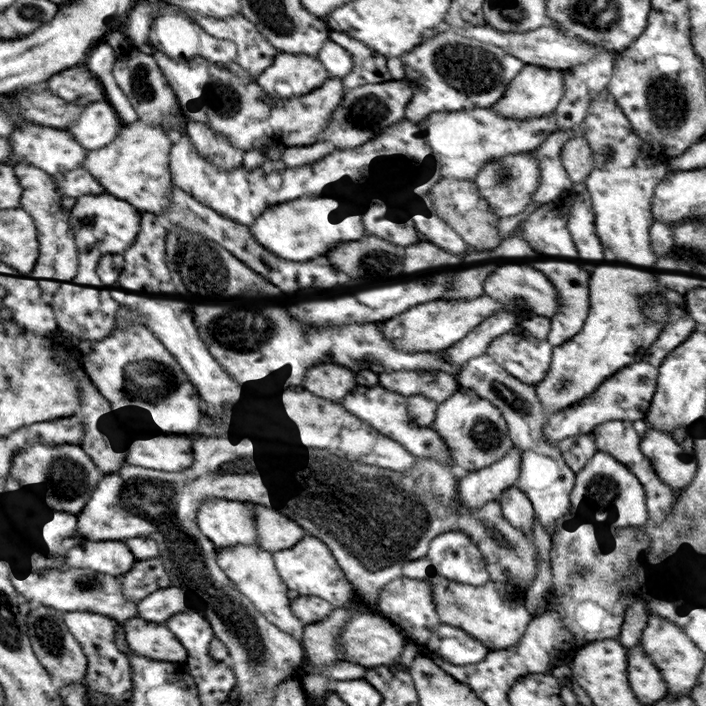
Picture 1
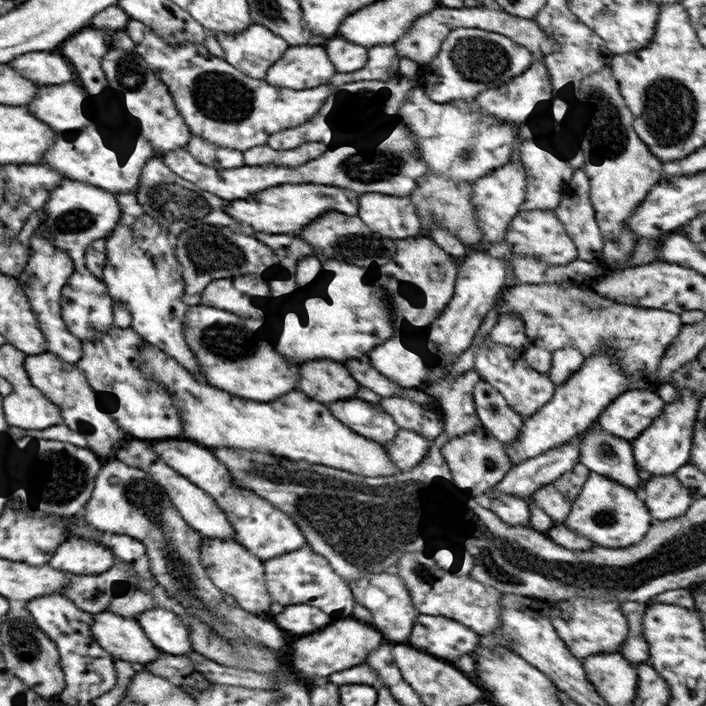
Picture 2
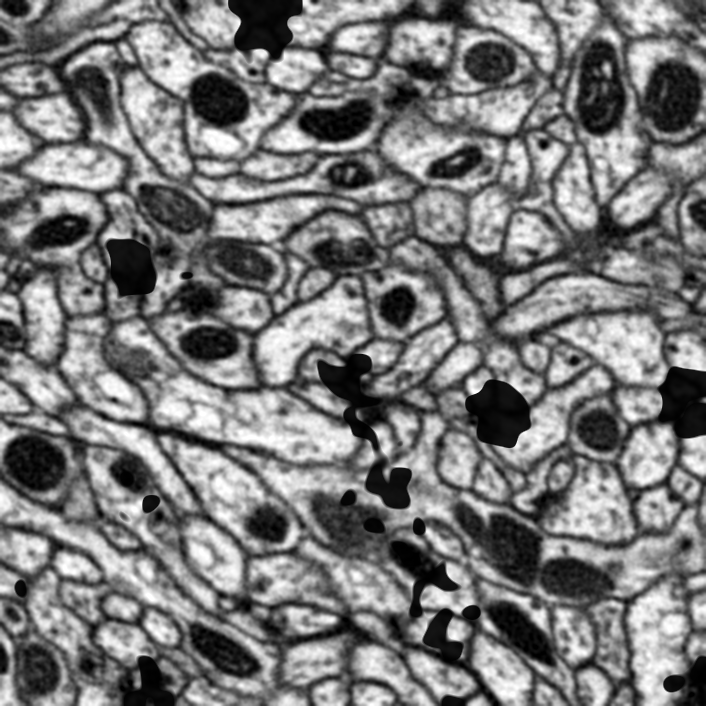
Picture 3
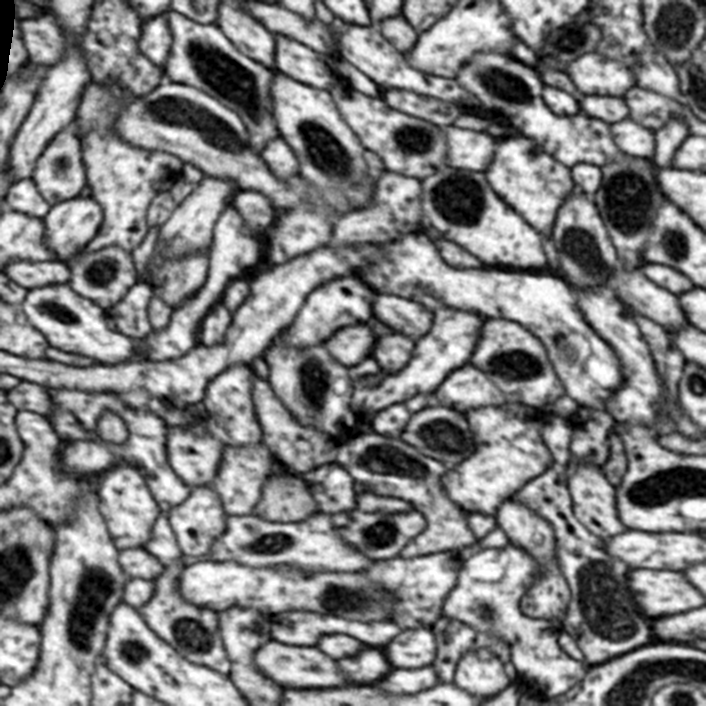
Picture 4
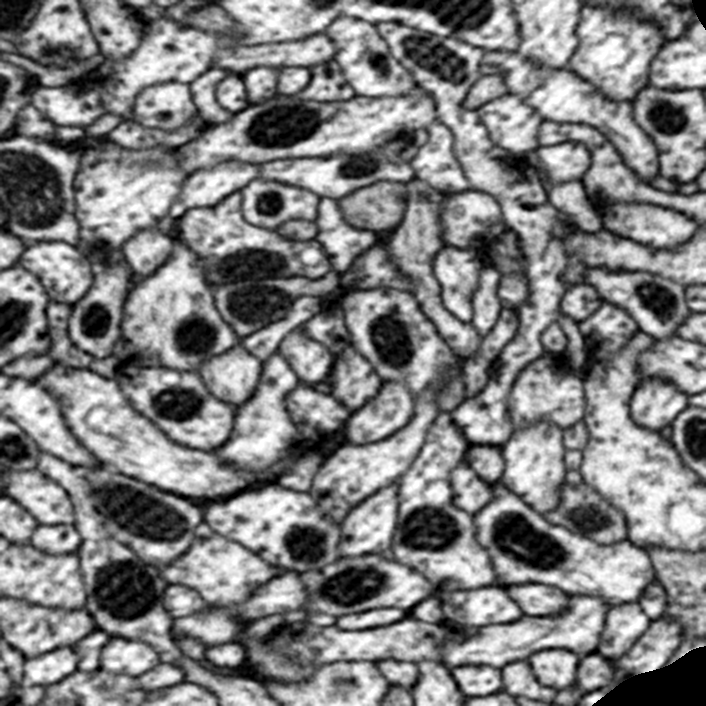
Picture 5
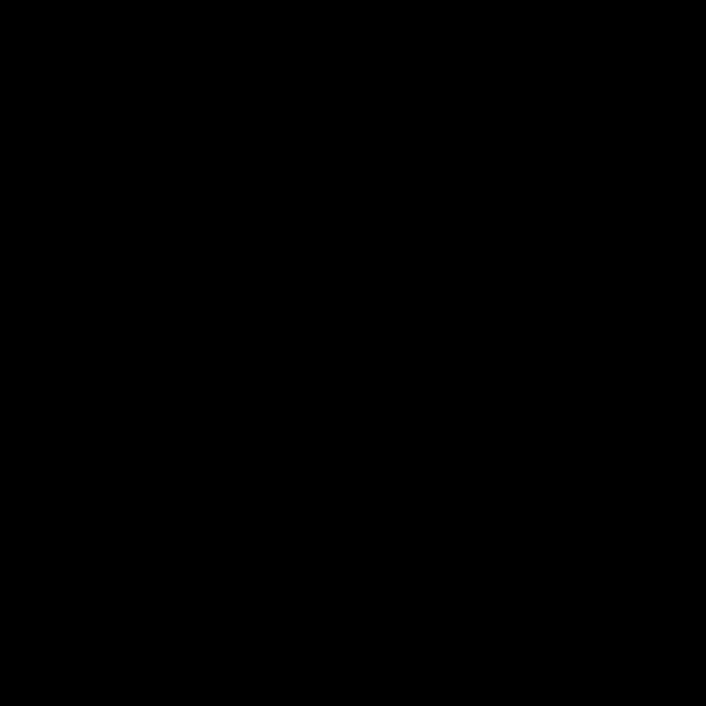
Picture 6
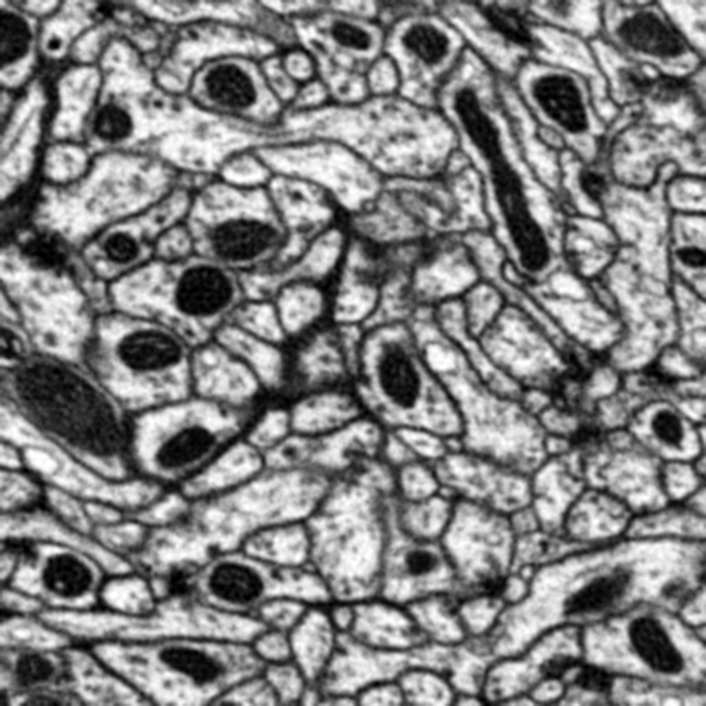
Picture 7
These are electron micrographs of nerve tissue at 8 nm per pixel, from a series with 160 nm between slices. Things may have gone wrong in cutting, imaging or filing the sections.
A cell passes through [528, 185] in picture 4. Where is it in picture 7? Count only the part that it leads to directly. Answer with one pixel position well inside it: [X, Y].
[48, 463]

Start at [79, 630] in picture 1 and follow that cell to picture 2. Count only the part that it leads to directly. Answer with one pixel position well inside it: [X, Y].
[89, 673]

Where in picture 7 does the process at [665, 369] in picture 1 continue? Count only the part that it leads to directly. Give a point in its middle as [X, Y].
[597, 516]

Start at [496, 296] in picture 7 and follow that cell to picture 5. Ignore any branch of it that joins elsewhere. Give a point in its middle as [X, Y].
[487, 307]

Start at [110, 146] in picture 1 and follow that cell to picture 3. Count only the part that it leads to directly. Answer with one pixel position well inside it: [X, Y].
[78, 165]

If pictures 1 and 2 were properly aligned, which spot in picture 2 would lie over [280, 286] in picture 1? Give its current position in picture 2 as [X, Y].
[281, 253]

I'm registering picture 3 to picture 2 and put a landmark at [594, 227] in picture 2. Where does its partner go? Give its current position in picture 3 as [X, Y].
[593, 209]

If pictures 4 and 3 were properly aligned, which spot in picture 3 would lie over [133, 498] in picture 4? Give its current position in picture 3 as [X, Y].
[565, 188]

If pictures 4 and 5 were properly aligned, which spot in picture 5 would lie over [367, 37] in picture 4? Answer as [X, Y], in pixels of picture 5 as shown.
[444, 662]

